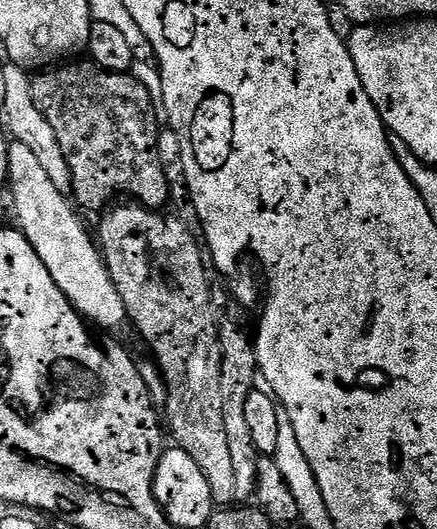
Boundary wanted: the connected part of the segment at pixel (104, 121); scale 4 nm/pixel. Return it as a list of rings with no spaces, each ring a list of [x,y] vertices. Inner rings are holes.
[[[75,61],[40,70],[36,74],[39,76],[31,83],[31,99],[39,110],[36,112],[45,121],[49,121],[49,125],[53,125],[57,141],[61,141],[65,161],[69,161],[74,202],[80,208],[92,207],[99,211],[114,195],[132,195],[137,202],[144,203],[147,207],[168,206],[171,190],[159,156],[161,115],[157,110],[156,96],[154,99],[150,89],[141,80],[134,79],[134,74],[107,71],[93,61],[71,62]]]

